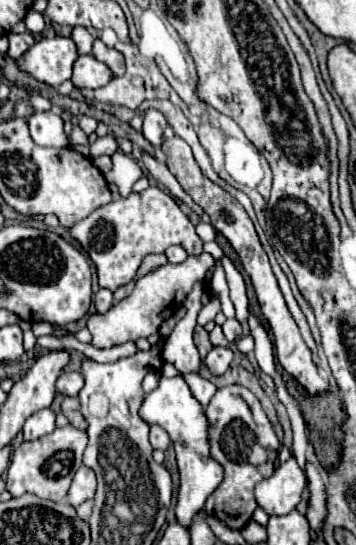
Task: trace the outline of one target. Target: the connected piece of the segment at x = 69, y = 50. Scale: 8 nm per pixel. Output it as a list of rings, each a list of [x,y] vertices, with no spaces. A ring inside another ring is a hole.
[[[53,36],[41,38],[17,60],[17,64],[37,80],[49,86],[59,86],[63,80],[71,78],[77,58],[77,44],[71,38]]]

